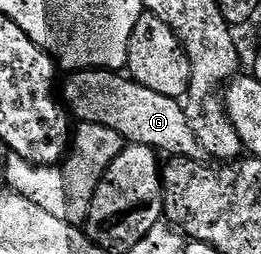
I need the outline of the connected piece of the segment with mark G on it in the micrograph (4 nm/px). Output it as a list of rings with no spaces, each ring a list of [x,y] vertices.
[[[114,69],[75,71],[78,71],[75,75],[67,77],[66,84],[65,79],[61,84],[60,99],[78,123],[99,123],[120,133],[127,144],[139,143],[159,153],[167,151],[165,154],[170,157],[207,158],[196,133],[192,133],[192,125],[188,125],[186,108],[179,100],[164,97],[164,93],[156,93],[153,89],[144,89],[144,85]]]

